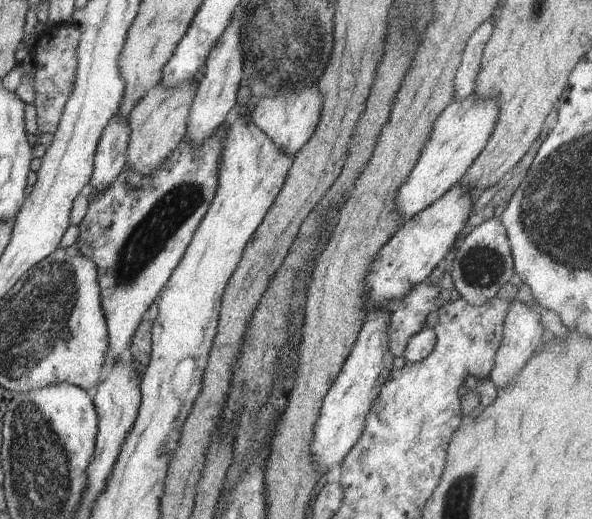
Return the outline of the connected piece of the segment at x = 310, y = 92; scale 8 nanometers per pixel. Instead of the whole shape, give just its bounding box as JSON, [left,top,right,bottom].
[249,83,323,156]

